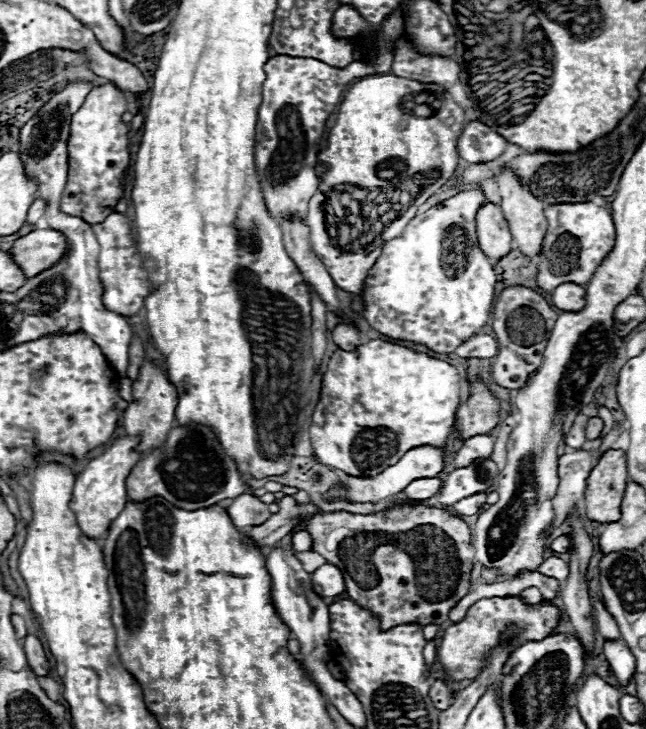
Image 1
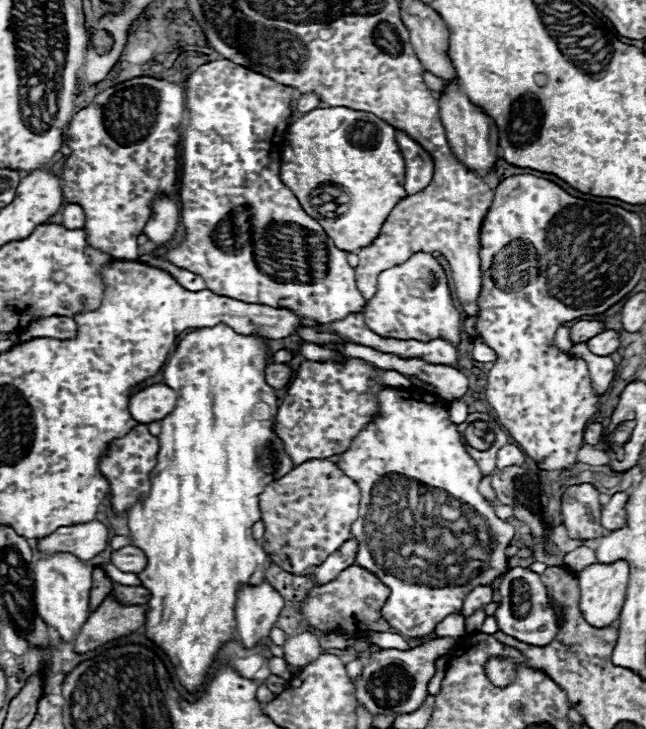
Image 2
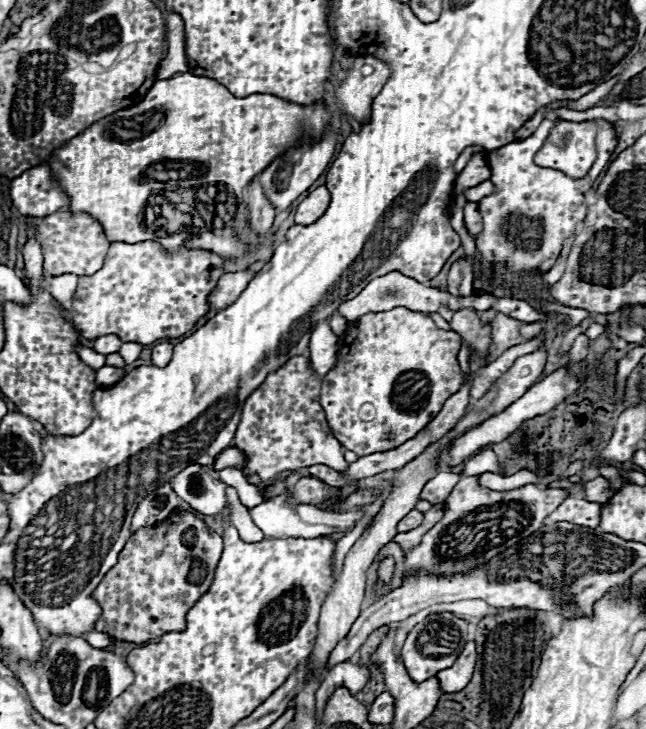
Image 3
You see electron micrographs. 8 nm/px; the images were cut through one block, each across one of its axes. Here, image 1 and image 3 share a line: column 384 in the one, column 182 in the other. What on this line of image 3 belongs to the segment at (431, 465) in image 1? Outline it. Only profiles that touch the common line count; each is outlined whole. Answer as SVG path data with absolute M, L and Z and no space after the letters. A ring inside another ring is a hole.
M186 466L172 478L172 488L200 514L212 516L226 508L226 484L218 478L218 472L212 466Z

